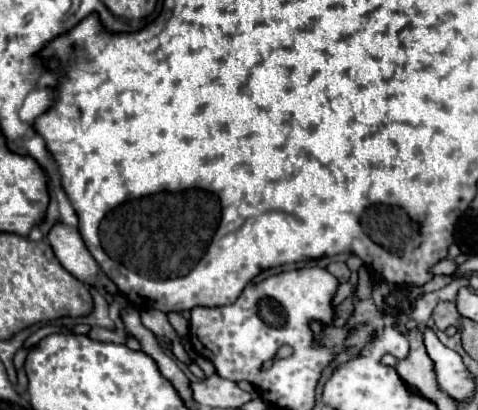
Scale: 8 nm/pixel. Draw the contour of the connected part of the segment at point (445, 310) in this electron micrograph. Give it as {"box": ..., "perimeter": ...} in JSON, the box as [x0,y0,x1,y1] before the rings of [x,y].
{"box":[433,302,461,330],"perimeter":[[[441,302],[435,306],[433,310],[433,320],[435,320],[435,326],[439,330],[443,330],[443,322],[449,322],[449,326],[457,326],[457,322],[461,320],[461,314],[457,312],[455,304],[453,302]]]}

